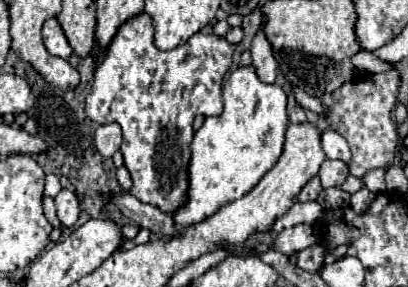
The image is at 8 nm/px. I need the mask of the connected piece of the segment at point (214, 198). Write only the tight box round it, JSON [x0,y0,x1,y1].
[173,65,289,225]

